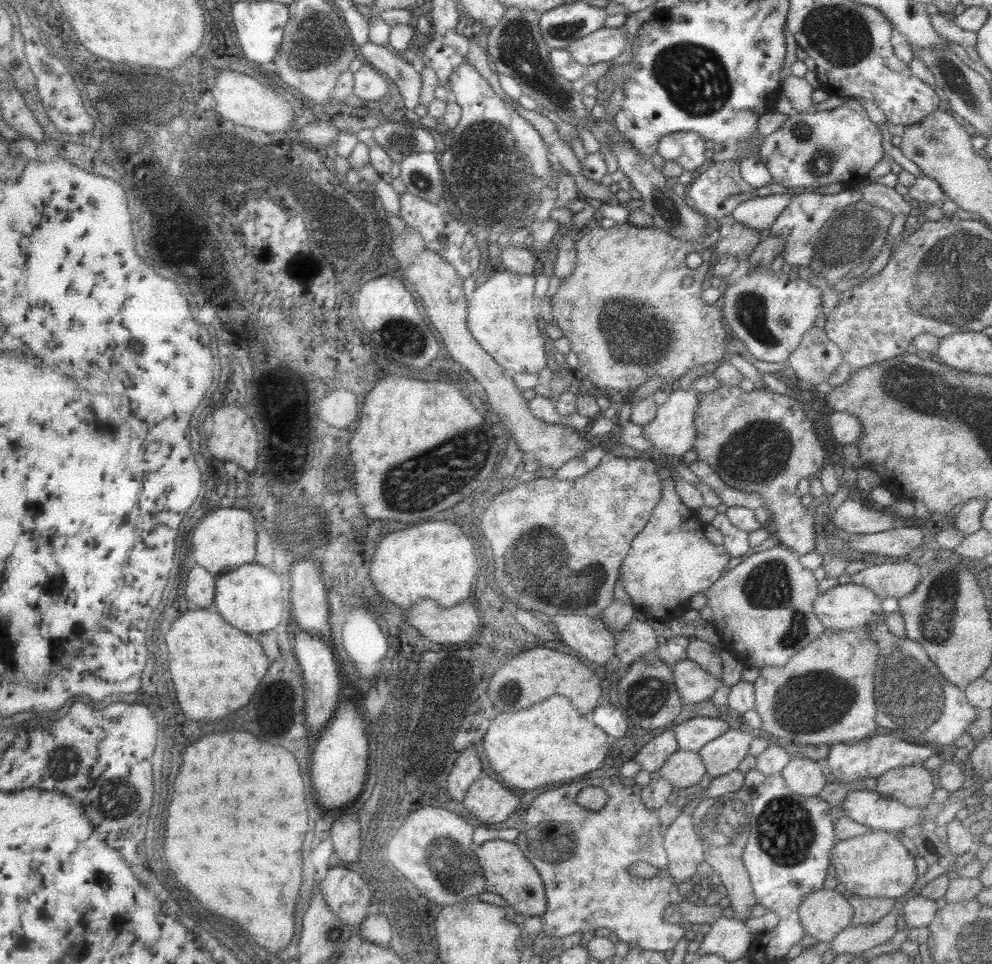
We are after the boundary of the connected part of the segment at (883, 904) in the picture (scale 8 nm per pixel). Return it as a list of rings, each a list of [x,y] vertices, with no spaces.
[[[855,895],[847,900],[852,909],[850,925],[853,927],[875,924],[876,921],[883,919],[883,916],[891,912],[894,904],[894,899],[863,898]]]

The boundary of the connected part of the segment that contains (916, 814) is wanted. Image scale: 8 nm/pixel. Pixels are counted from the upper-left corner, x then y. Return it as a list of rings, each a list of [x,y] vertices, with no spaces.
[[[873,791],[848,792],[840,804],[843,814],[853,822],[873,831],[900,832],[903,828],[921,823],[924,808],[909,808],[896,800]]]

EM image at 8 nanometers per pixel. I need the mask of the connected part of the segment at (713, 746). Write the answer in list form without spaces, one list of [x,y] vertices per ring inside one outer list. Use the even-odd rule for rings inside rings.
[[[729,728],[727,732],[706,742],[697,752],[704,766],[704,773],[715,778],[736,770],[737,764],[749,753],[749,743],[754,737],[755,734]]]

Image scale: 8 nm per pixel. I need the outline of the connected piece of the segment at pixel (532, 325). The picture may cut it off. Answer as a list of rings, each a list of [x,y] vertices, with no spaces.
[[[499,268],[489,271],[485,282],[475,286],[466,299],[466,327],[475,342],[506,373],[537,374],[546,367],[545,340],[535,318],[536,302],[533,297],[535,275],[513,274]]]

